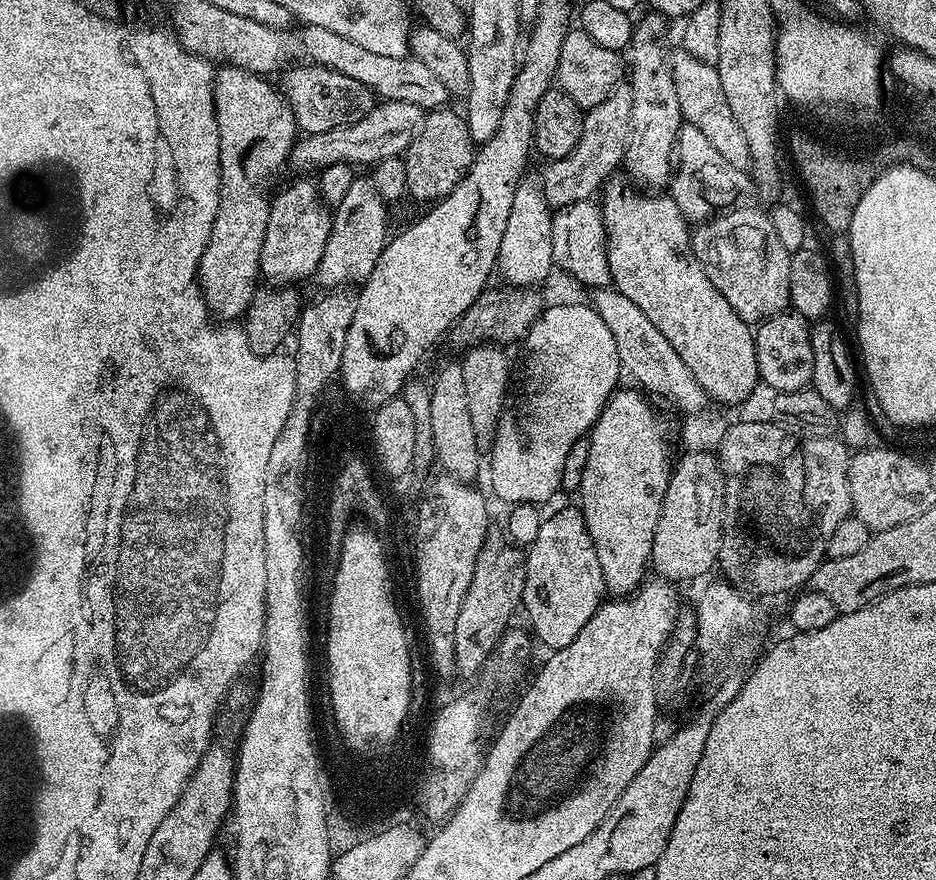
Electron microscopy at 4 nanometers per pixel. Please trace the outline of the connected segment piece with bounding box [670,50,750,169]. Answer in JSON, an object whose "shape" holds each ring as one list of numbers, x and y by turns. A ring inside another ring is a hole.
{"shape":[[686,51,677,52,677,56,671,57,670,67,676,80,678,106,682,106,685,121,698,126,698,130,706,134,706,138,714,145,714,150,718,150,718,154,722,154,730,166,747,169,750,161,746,138,742,138,742,130,738,130,738,122,734,122,730,106,726,106,726,94,722,94,722,78,718,78,716,66,702,62]]}

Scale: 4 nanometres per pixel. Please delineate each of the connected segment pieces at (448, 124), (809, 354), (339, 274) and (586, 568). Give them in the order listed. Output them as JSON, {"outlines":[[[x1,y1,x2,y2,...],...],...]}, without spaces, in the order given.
{"outlines":[[[452,106,431,109,402,159,406,170,407,195,427,202,443,200,450,190,454,190,454,186,458,186,458,182,462,182,474,159,467,119,461,113,459,116]],[[785,310,774,314,769,320,761,320,755,325,756,357,758,358,758,374,763,387,772,388,773,393,802,390,809,387,814,374,814,346,810,346,810,322,802,314]],[[357,175,350,182,350,190,342,197,342,202,334,205,330,238,326,238,326,250,322,250,322,262,314,277,321,289,332,290,337,286,359,285,374,270,378,254,390,239,388,232,388,208,383,196,378,194,375,179]],[[579,507,560,508,553,516,545,515,532,544,526,548,525,590,522,608,528,611,532,632,548,650,565,648,605,603,606,589,598,554,586,530]]]}

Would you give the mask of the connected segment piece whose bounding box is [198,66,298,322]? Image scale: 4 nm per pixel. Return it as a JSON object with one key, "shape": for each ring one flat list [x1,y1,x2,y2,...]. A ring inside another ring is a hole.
{"shape":[[220,66,215,69,214,79,212,82,212,104,216,108,216,121,218,122,218,150,220,151,220,201,216,209,216,216,210,230,210,242,206,242,204,253,200,256,200,271,198,279,200,281,200,292,204,296,204,304,208,307,209,313,213,317,219,318,224,322,236,322,247,313,250,302,254,298,254,294,258,290,258,283,261,279,260,275,260,255,262,254,262,241,266,238,266,222,268,221,268,210,270,207,270,191,268,187,272,184,272,179,276,176,276,171,292,155,292,146,298,139,298,129,296,127,296,119,292,113,292,107,285,100,283,91,279,87,276,88,271,84,271,79,263,76,257,76,255,72,247,72,241,68,233,68,231,66]]}

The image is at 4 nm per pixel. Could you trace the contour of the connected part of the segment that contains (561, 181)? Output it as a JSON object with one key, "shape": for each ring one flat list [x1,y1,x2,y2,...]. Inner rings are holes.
{"shape":[[618,86,598,106,584,112,582,138,570,154,557,160,548,160,545,168,538,173,538,179,544,185,544,193,549,205,559,210,568,208,583,200,592,200,604,185,623,165,624,155,632,137,632,90,628,86]]}

